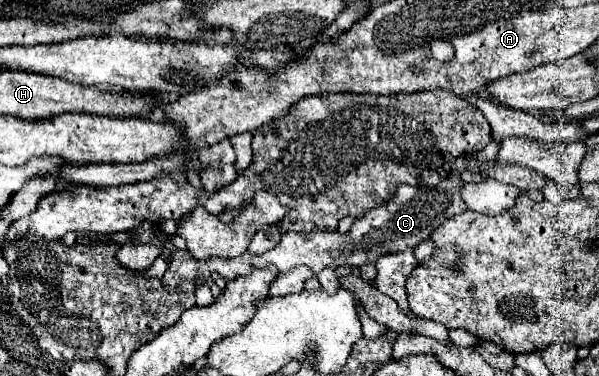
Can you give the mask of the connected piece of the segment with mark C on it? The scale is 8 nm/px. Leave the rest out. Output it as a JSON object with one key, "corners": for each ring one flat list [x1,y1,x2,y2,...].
{"corners":[[449,176,443,180,439,186,409,186,409,184,399,184,395,194,387,198,381,206,369,210,365,216,357,218,355,224,347,234,341,234,339,230,311,230,311,232,285,232,281,236,281,242,263,252,263,254,243,254,237,258,205,258,197,260,185,250,175,250,173,252,173,264,161,278,161,284,165,290,175,292,181,280,195,282,197,278,211,280,213,274,221,274,225,280,235,280,239,274,251,274,253,270,259,268,271,268,277,266,279,274,285,274,297,266,309,266,315,274,319,274,323,268,339,268,339,266,349,266,349,268,361,268,365,264,377,262,381,256,395,254,409,250,417,246,419,242,427,240,431,232,447,218,465,212,465,206,459,198,463,182,455,176]]}

